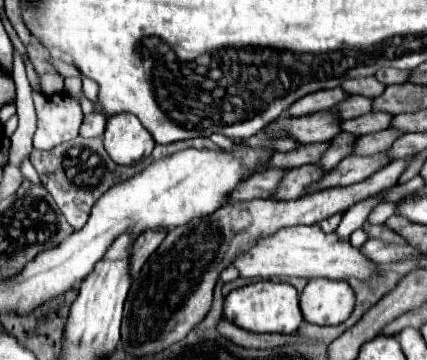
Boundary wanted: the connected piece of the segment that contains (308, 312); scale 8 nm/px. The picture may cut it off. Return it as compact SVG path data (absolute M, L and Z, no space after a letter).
M313 279L305 285L299 307L303 319L315 325L343 323L355 305L355 293L345 281Z

